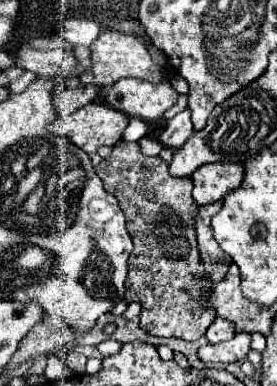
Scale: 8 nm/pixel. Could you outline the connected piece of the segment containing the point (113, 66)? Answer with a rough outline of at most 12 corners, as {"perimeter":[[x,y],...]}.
{"perimeter":[[107,30],[89,46],[83,86],[163,80],[135,36]]}

